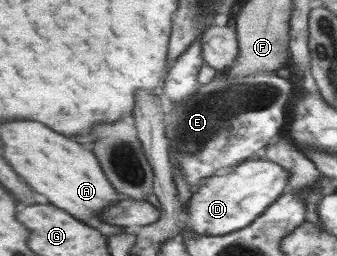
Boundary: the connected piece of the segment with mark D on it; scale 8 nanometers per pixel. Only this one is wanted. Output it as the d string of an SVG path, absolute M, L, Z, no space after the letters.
M245 160L237 164L225 175L211 176L203 186L193 194L186 207L185 229L197 235L227 235L249 226L263 214L290 185L290 173L285 167L269 160Z

